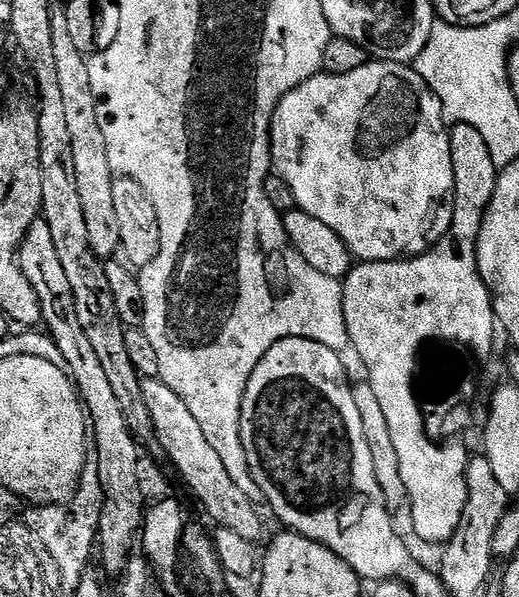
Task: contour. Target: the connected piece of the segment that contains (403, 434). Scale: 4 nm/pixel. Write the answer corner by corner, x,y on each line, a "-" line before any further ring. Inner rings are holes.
456,123
449,131
449,139
451,140
451,156
453,157
453,167
455,168
453,219
451,220
449,231
425,254
415,254
411,258
398,258
396,262
361,262
354,265
349,275
343,279
341,288
343,292
343,320
347,324
349,344
354,351
357,349
358,356
365,361
365,370
369,373
366,374
367,380
371,384
371,388
375,388
375,397
379,400
379,404
383,408
383,416
391,428
391,441
395,443
395,452
399,455
399,472
403,472
403,484
407,484
409,503
411,504
411,516
415,520
415,535
418,539
422,538
425,542
438,542
438,544
448,542
449,537
455,532
455,528
459,528
459,520
463,516
463,504
467,504
465,469
467,468
471,454
467,446
445,446
445,450
437,450
437,446
429,446
429,442
425,442
425,434
421,434
421,418
417,418
417,406
413,406
413,394
409,394
409,370
413,370
413,350
417,350
417,342
421,342
421,338
429,338
429,334
441,334
441,338
461,338
465,342
469,342
474,346
478,359
485,360
485,357
493,350
493,330
495,331
493,296
489,293
479,272
477,241
479,240
479,228
483,224
485,213
491,204
491,196
495,192
499,167
491,160
491,152
487,149
487,144
483,141
483,136
479,136
479,132
475,132
475,128
471,128
471,124

